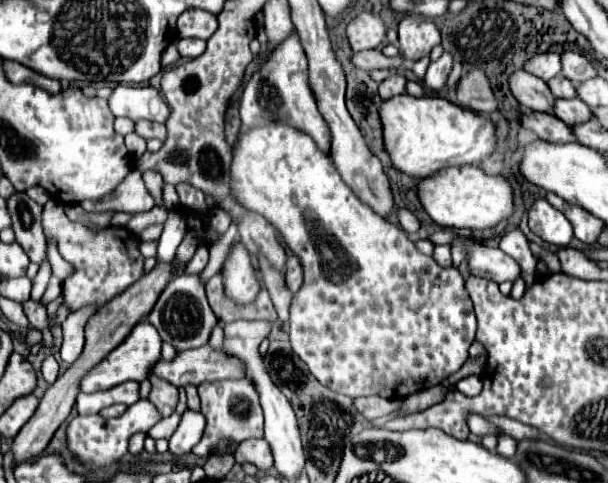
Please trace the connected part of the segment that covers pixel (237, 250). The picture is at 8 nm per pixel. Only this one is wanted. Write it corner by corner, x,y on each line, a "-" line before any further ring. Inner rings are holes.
235,241
231,247
227,261
221,267
223,275
223,293
229,301
237,305
249,305
257,299
261,291
259,279
255,275
255,267
251,263
251,255
241,241

